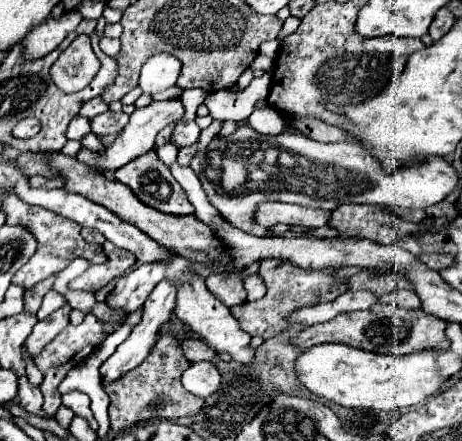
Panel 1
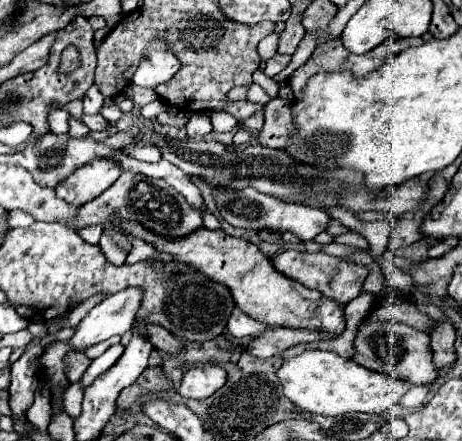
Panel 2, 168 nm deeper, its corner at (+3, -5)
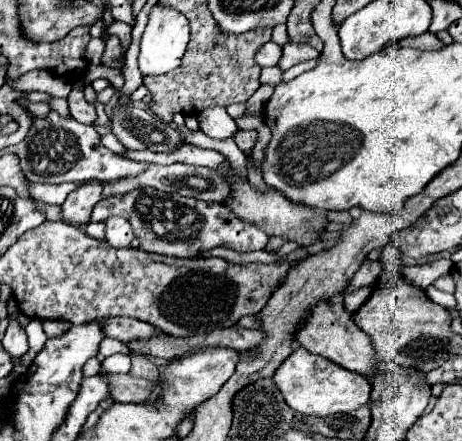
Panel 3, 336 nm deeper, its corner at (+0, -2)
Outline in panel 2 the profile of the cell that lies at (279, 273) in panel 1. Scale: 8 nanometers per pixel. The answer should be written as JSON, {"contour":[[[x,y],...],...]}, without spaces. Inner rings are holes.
{"contour":[[[285,250],[277,256],[271,258],[271,264],[277,272],[285,274],[287,278],[291,280],[297,280],[301,282],[303,286],[307,288],[313,288],[313,290],[319,290],[323,296],[339,302],[341,306],[349,304],[353,298],[357,298],[361,294],[361,288],[363,288],[363,282],[369,274],[369,270],[365,266],[359,266],[359,264],[349,264],[345,262],[343,258],[335,258],[335,256],[327,256],[323,252],[317,252],[317,254],[309,254],[309,252],[299,252],[299,250]]]}

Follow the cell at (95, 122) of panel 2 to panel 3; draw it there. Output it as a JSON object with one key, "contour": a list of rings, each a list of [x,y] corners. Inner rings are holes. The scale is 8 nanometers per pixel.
{"contour":[[[72,87],[70,95],[68,95],[68,105],[70,105],[70,115],[76,121],[80,121],[80,123],[94,123],[96,121],[94,105],[84,99],[84,95],[82,95],[80,89]]]}

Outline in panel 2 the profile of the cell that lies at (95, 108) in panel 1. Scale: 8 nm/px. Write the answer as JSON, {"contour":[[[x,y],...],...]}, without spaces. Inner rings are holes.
{"contour":[[[91,86],[91,88],[87,90],[87,96],[83,98],[83,112],[85,112],[85,114],[99,114],[103,102],[105,102],[105,100],[103,100],[101,92],[99,92],[95,86]]]}

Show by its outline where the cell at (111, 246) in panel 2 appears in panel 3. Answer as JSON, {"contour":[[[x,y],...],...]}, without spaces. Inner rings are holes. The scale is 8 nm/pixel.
{"contour":[[[124,217],[106,219],[106,241],[112,247],[130,247],[132,239],[134,239],[134,233],[130,229],[130,223]]]}

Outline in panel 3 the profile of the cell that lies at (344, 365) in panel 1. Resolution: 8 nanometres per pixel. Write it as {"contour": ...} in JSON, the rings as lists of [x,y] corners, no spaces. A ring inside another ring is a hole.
{"contour":[[[298,347],[274,373],[274,385],[280,389],[284,401],[298,413],[310,417],[328,417],[334,413],[350,413],[366,403],[370,403],[372,385],[366,377],[350,373],[340,365],[334,365],[330,359],[314,355],[304,347]]]}

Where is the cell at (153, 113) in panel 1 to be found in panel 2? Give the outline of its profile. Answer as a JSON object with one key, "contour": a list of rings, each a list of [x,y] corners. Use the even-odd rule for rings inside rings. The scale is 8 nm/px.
{"contour":[[[99,158],[91,160],[85,166],[79,166],[65,182],[55,186],[55,194],[71,204],[85,204],[105,192],[125,170],[119,160]]]}

